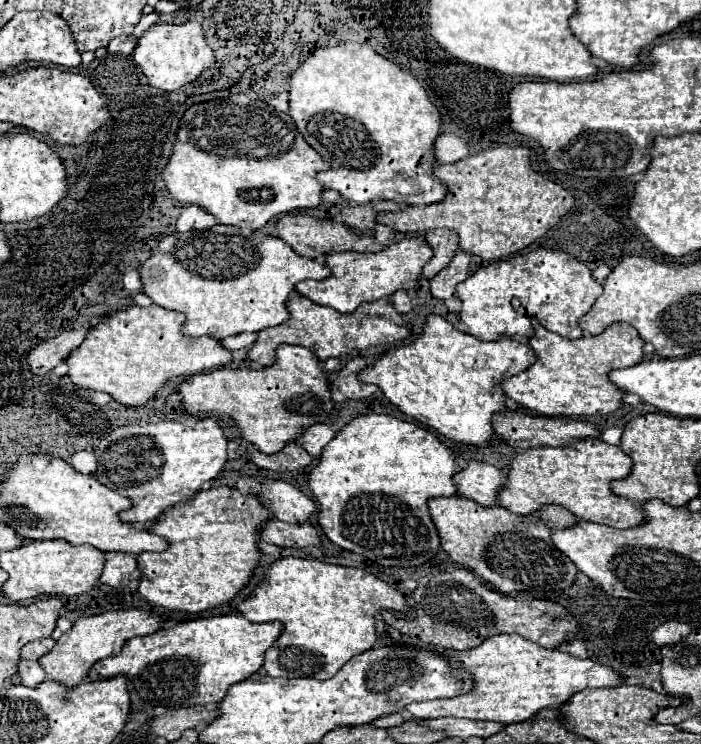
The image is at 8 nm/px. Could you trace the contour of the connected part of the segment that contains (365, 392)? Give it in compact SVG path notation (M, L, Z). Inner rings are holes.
M353 358L345 364L345 368L339 372L337 380L331 384L333 388L339 388L349 400L361 400L377 392L377 386L373 384L363 384L357 380L357 374L367 366L363 358Z

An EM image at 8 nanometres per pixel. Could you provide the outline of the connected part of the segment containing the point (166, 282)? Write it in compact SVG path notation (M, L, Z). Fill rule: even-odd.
M213 226L205 232L183 234L183 244L175 236L167 236L159 244L159 252L153 252L151 258L139 270L143 278L145 294L167 310L177 310L187 316L183 332L189 336L215 336L227 338L241 332L259 332L269 326L279 326L289 320L287 300L291 292L295 292L295 284L301 280L313 278L323 280L331 276L327 264L319 264L317 260L299 256L289 244L275 236L259 236L251 234L249 238L241 234L239 228L233 226Z

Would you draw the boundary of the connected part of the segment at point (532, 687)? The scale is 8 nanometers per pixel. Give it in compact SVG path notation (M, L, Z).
M499 634L487 638L473 650L441 650L455 668L467 668L475 676L475 688L469 694L455 700L413 702L407 710L417 718L471 718L493 720L503 724L517 724L531 720L543 708L561 708L569 698L585 688L615 688L623 682L623 676L607 664L593 662L589 658L575 658L567 652L547 650L517 634Z

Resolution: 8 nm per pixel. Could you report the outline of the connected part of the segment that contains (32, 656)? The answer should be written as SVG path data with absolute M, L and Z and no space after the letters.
M43 638L43 640L35 640L23 646L21 650L21 658L29 658L29 660L39 660L41 656L45 656L45 652L49 652L55 646L53 638Z

